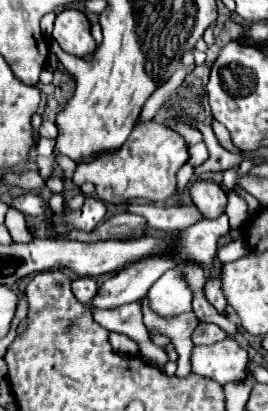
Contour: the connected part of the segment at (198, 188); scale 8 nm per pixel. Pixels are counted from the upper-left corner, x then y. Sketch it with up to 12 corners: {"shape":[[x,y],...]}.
{"shape":[[208,179],[190,185],[190,197],[206,219],[226,207],[224,189]]}

